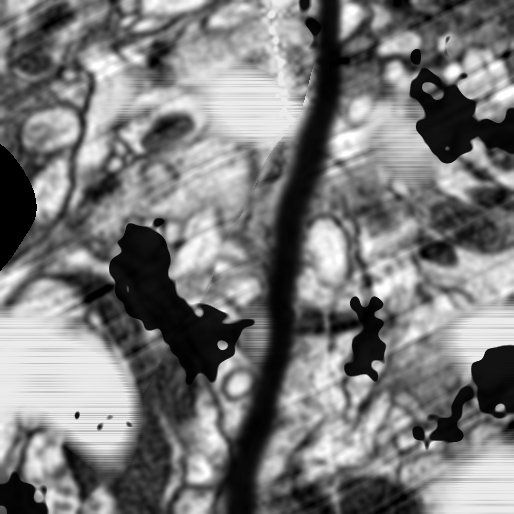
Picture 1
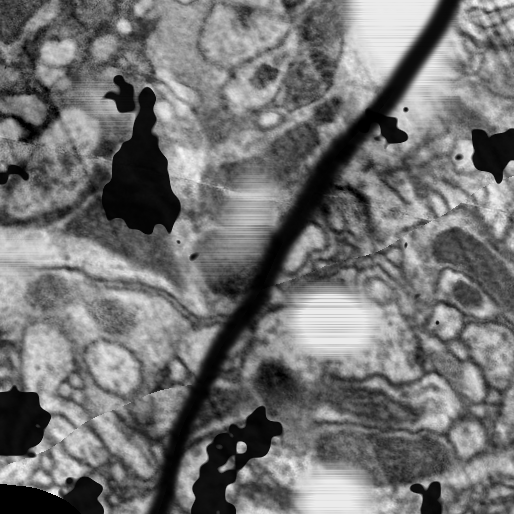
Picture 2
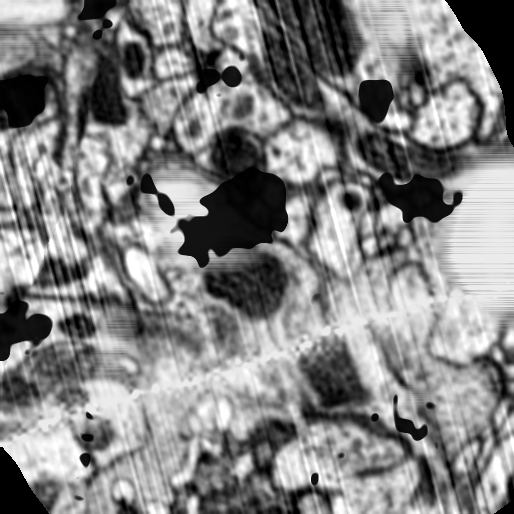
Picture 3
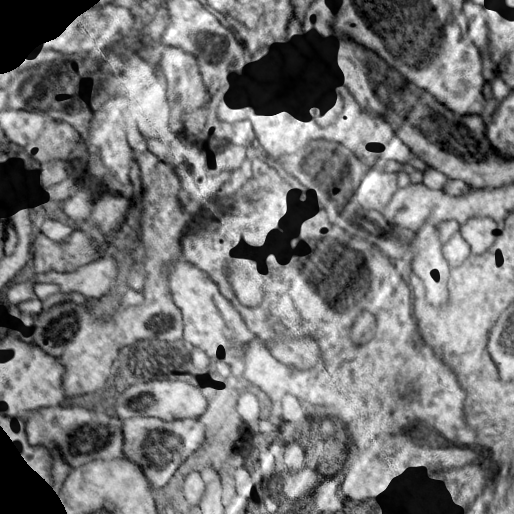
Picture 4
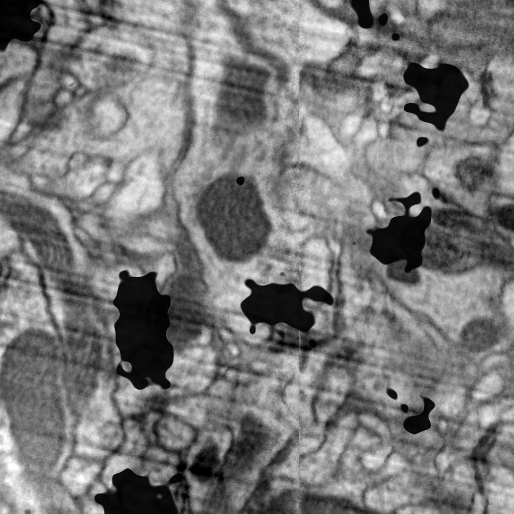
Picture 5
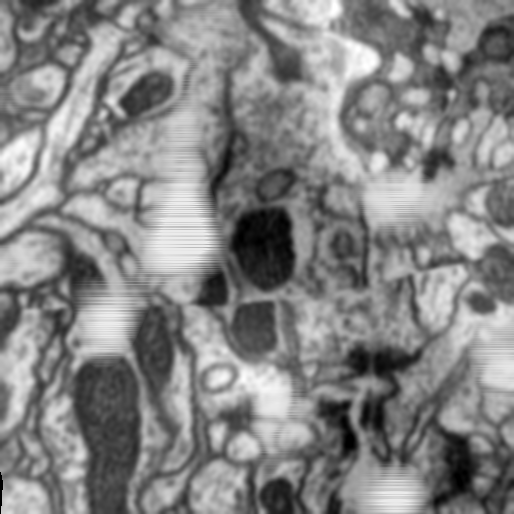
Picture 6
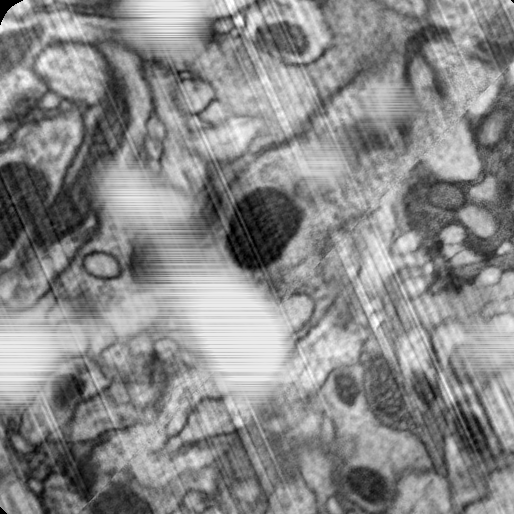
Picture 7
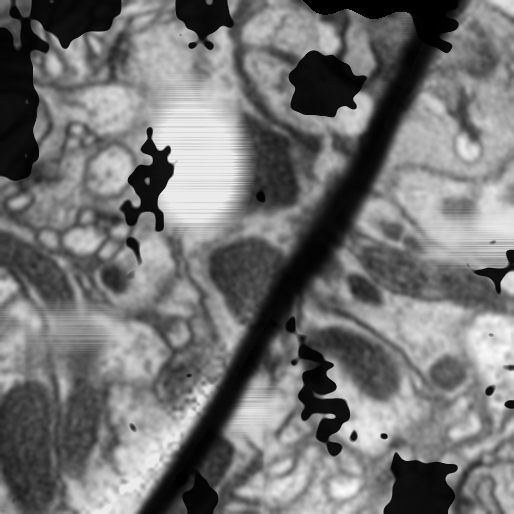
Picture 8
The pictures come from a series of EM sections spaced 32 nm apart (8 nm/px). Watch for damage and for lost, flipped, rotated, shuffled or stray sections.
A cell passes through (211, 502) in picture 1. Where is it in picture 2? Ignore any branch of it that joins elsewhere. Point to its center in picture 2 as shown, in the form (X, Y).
(470, 439)

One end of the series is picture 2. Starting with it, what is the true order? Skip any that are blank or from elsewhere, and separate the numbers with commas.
2, 8, 3, 5, 1, 7, 4, 6

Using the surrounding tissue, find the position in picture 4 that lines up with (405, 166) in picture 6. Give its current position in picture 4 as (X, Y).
(266, 420)

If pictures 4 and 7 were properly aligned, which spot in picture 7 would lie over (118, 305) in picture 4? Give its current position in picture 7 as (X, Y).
(336, 434)

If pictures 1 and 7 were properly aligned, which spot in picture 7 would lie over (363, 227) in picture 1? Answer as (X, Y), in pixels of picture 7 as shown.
(323, 326)

